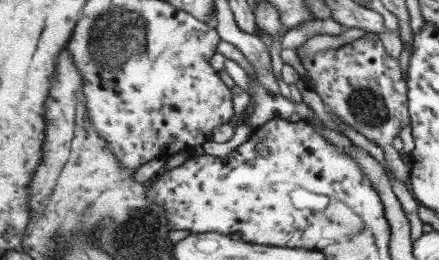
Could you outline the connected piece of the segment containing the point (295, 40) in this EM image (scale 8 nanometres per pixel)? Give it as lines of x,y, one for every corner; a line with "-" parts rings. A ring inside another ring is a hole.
332,16
326,20
308,20
301,22
296,28
292,28
284,34
282,49
298,49
310,37
318,34
339,35
342,32
342,25
336,22

